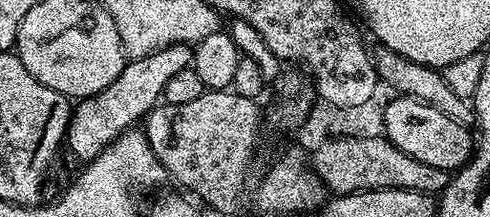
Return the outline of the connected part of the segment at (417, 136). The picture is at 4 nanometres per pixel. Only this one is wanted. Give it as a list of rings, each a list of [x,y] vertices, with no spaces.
[[[396,95],[383,108],[383,128],[386,139],[405,150],[409,158],[417,158],[428,166],[437,166],[441,170],[454,173],[463,167],[473,155],[472,129],[449,118],[433,106],[417,97]]]

